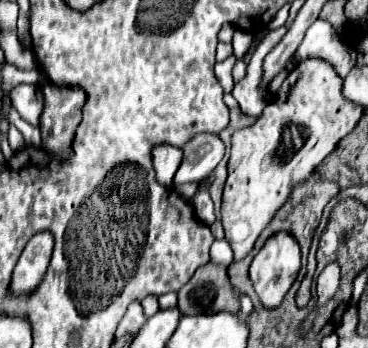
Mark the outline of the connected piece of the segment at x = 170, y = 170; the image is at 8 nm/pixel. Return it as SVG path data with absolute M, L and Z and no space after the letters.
M168 144L157 145L152 149L152 161L158 183L162 187L172 187L172 177L182 161L182 149Z

